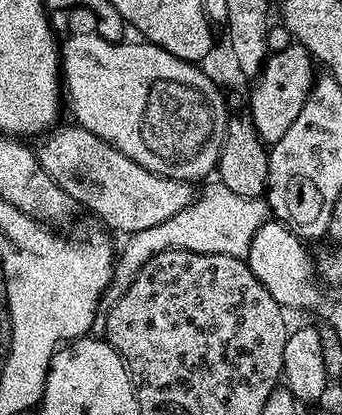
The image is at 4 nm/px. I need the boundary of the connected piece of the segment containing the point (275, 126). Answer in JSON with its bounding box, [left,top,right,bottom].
[249,44,316,144]

